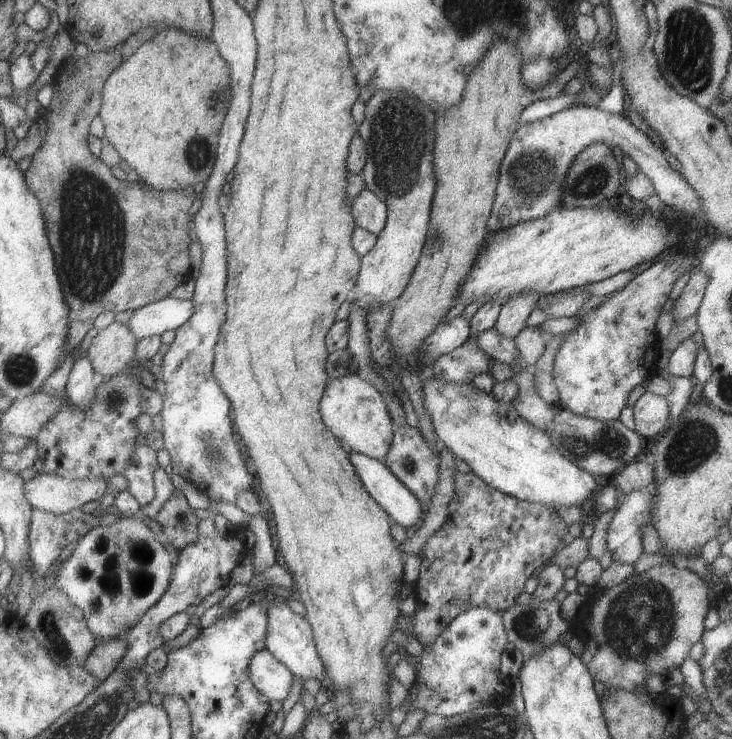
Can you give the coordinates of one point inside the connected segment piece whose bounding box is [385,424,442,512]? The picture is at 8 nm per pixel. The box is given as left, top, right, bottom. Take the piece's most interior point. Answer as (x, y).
(412, 461)

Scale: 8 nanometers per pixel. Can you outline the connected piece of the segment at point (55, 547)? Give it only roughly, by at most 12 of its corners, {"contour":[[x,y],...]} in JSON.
{"contour":[[32,509],[28,552],[44,577],[60,552],[76,544],[101,516],[74,509]]}

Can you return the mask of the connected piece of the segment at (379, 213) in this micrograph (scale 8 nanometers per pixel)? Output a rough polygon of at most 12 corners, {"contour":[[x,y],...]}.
{"contour":[[364,188],[352,202],[357,226],[377,235],[388,205]]}

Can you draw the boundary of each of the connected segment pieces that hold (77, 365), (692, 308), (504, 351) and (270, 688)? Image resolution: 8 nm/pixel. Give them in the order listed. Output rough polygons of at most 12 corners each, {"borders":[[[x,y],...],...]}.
{"borders":[[[88,357],[76,358],[65,387],[73,404],[86,410],[97,378]],[[693,270],[673,305],[673,322],[698,312],[708,274]],[[494,327],[471,333],[468,340],[512,367],[518,358],[513,338]],[[266,648],[248,666],[268,700],[283,700],[294,674]]]}

